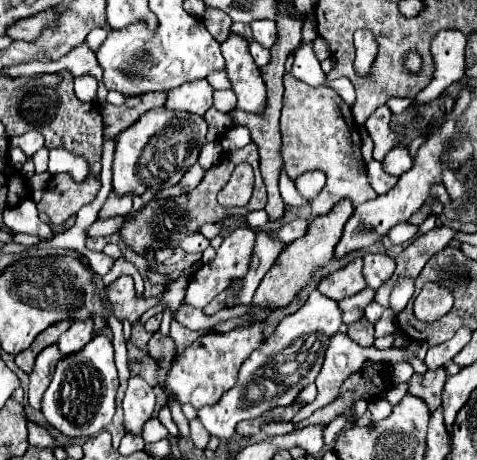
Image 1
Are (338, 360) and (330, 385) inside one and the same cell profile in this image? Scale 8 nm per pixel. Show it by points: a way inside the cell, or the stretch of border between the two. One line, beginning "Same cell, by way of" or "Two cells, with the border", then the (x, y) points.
Same cell, by way of (340, 370)

